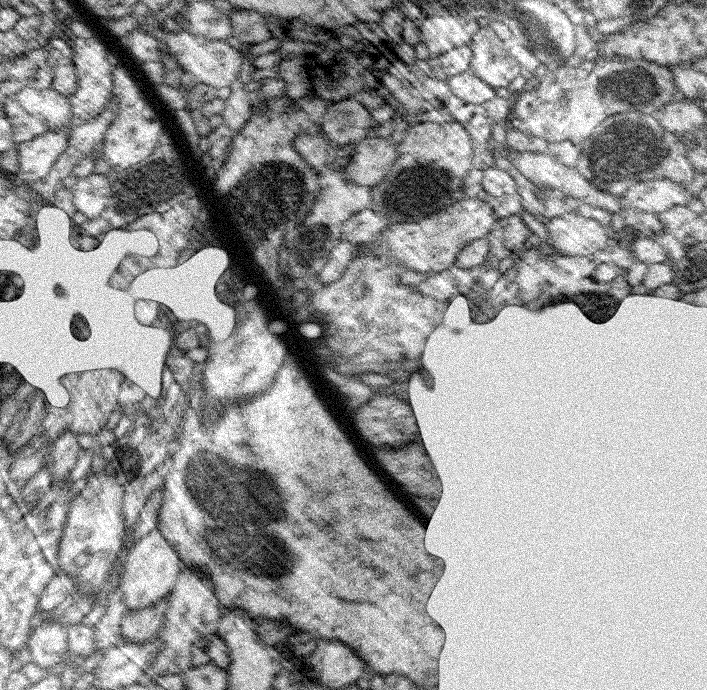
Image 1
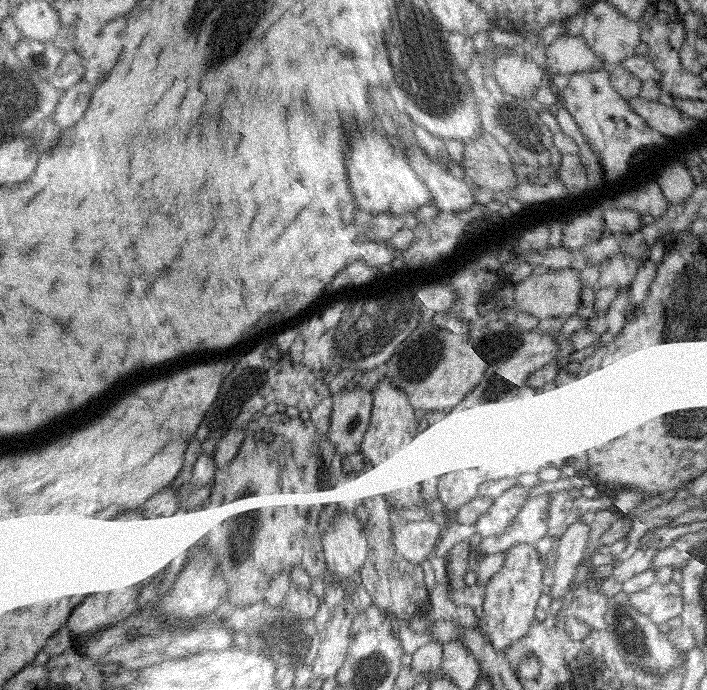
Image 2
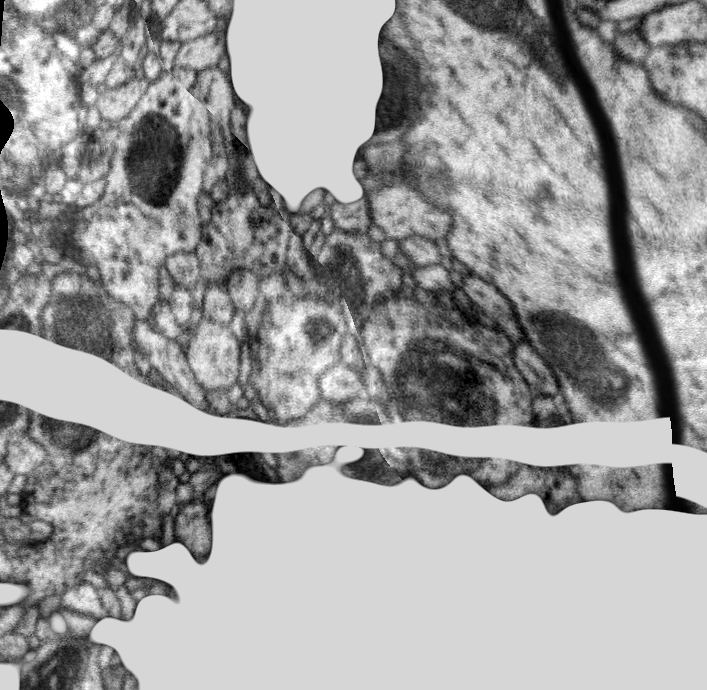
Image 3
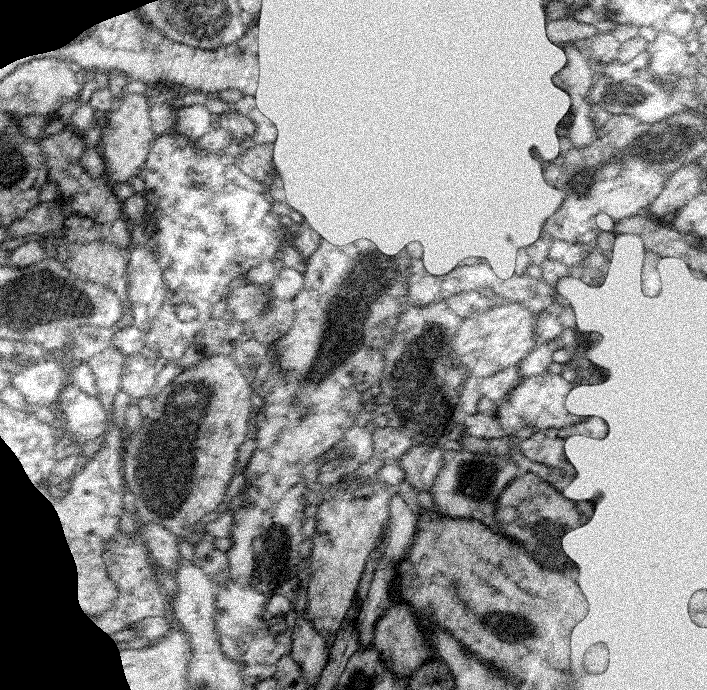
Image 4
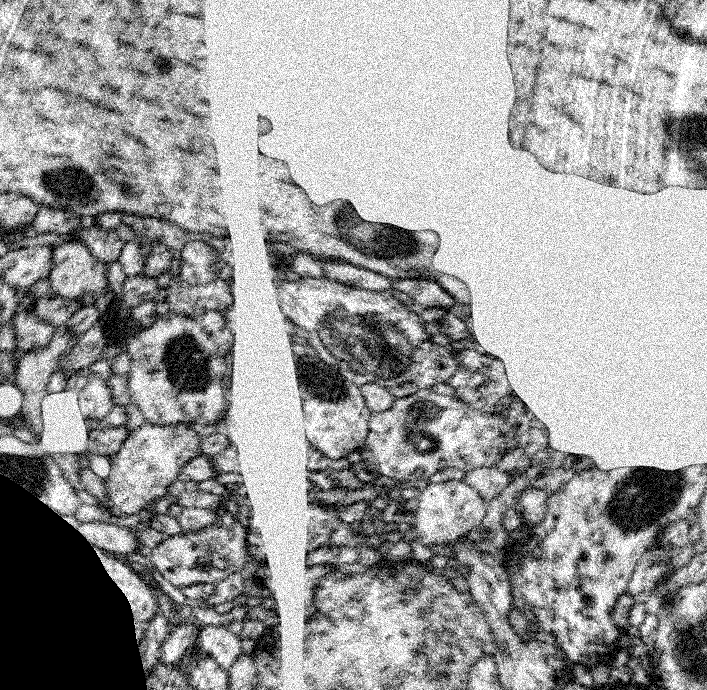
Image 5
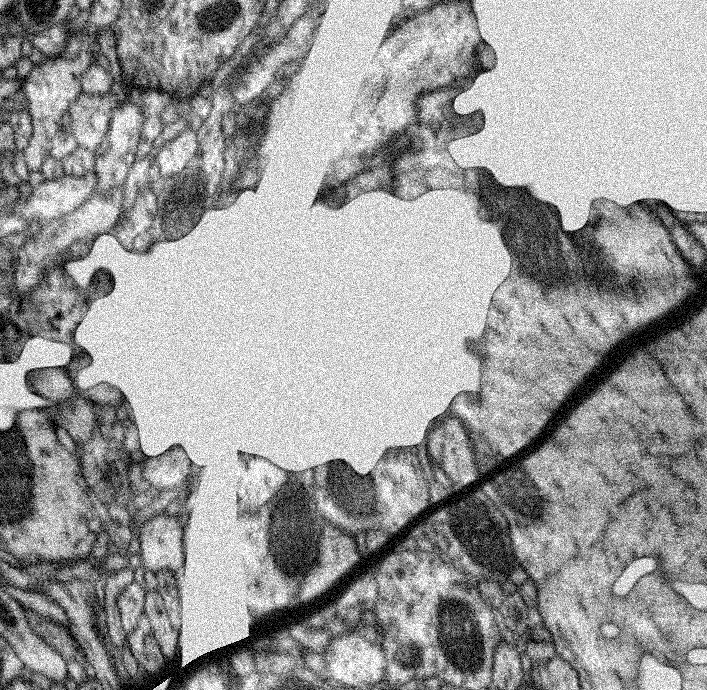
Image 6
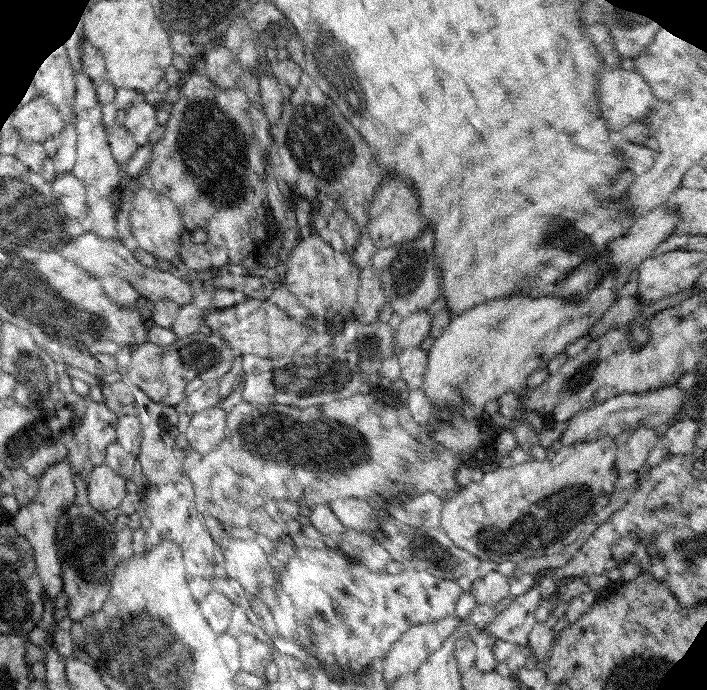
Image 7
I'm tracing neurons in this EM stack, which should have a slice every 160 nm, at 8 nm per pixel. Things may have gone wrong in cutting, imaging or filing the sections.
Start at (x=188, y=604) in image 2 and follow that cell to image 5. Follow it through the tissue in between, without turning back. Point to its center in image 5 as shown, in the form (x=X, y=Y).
(x=24, y=268)

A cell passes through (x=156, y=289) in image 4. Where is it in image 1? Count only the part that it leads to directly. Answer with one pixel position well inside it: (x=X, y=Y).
(x=95, y=89)

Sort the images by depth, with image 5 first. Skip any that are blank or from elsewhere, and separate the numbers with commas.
5, 3, 2, 6, 1, 7, 4

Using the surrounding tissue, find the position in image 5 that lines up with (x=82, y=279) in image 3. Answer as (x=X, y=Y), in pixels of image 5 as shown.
(x=555, y=631)

